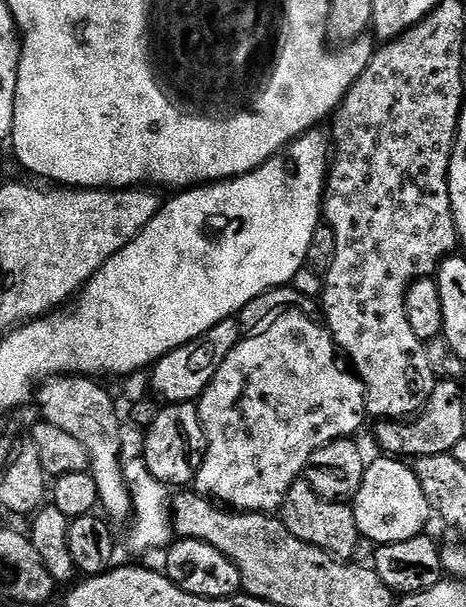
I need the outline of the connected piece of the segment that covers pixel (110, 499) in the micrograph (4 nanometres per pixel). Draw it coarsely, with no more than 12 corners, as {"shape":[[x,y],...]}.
{"shape":[[84,375],[48,378],[42,419],[87,452],[100,507],[132,519],[110,394]]}

